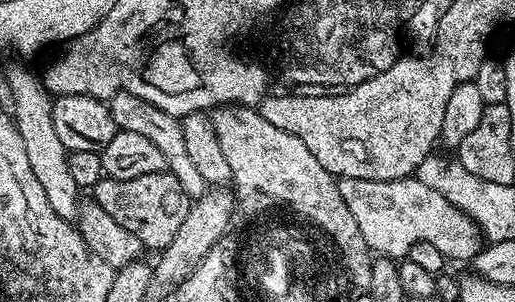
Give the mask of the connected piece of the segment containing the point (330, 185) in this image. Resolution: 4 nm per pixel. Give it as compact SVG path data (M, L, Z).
M224 104L215 108L210 118L231 169L233 184L242 188L236 193L239 202L240 199L244 203L252 201L256 213L274 207L288 207L298 213L299 218L312 217L330 231L334 231L332 225L336 225L336 221L332 221L332 211L338 211L338 233L356 231L357 227L352 227L354 215L342 200L337 178L323 169L300 138L275 128L259 110L248 105Z

